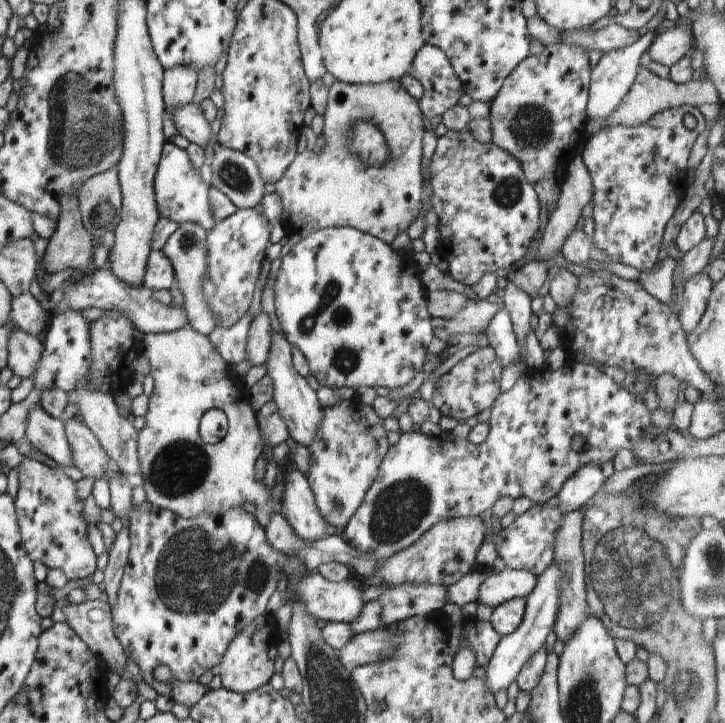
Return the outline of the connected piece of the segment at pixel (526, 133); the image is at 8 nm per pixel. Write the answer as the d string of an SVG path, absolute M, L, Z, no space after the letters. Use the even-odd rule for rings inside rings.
M556 43L548 45L539 55L529 55L504 79L498 94L491 100L489 105L489 119L492 127L492 140L496 146L511 154L521 166L526 180L534 187L542 206L540 216L540 230L528 246L528 252L524 258L512 265L510 269L500 269L495 272L498 278L506 278L513 270L519 269L528 262L528 255L533 246L544 234L548 223L548 212L552 212L552 205L558 200L559 186L563 183L567 166L572 158L578 157L582 143L588 142L590 135L587 134L587 102L589 97L589 82L591 79L590 62L588 51L582 47L568 43Z

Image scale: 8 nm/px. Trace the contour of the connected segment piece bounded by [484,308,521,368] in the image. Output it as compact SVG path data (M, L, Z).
M505 308L500 309L493 316L484 333L487 335L489 344L495 350L503 368L516 365L521 360L513 324L511 323L509 312Z

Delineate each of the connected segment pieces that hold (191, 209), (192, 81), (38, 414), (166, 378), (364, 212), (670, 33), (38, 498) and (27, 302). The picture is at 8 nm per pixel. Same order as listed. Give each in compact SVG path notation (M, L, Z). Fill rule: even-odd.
M166 140L153 182L159 215L178 224L198 223L210 230L216 224L216 220L212 216L207 197L209 188L206 169L196 169L191 164L186 150L174 145L173 140Z
M193 64L164 69L162 94L168 116L176 107L193 102L198 72L197 66Z
M40 404L32 406L28 411L25 439L54 462L62 466L73 466L65 424L58 417L49 415Z
M189 324L172 332L145 334L144 342L144 354L150 365L149 374L154 378L145 425L139 430L137 438L140 477L143 479L140 486L144 489L146 501L187 519L200 513L224 513L248 501L255 503L256 520L266 527L275 508L263 480L257 482L254 477L254 464L266 450L266 444L260 434L256 411L250 405L249 388L245 386L243 378L228 366L208 337L196 332ZM210 408L220 408L229 424L227 435L215 445L202 442L198 433L200 418Z
M388 79L383 83L352 83L348 84L335 80L328 89L327 105L324 111L323 137L325 147L319 152L305 150L296 154L291 165L284 171L280 180L275 184L275 192L281 196L283 213L281 222L286 226L288 235L299 232L307 237L315 230L326 227L352 227L363 233L379 238L386 244L391 244L394 238L408 227L420 214L422 208L422 136L424 136L424 116L419 101L417 101L399 83L398 80ZM366 119L372 121L385 136L389 159L380 166L363 163L356 155L348 150L348 133L357 121Z
M677 26L655 36L647 53L652 61L671 67L691 46L694 46L691 28L686 30L684 26Z
M24 457L16 466L19 489L14 499L22 544L32 562L42 562L51 571L60 570L66 580L88 578L96 570L97 556L87 537L88 524L82 518L83 502L76 496L76 482L61 469L50 468L42 462Z
M28 291L13 297L10 314L13 324L28 334L42 338L46 332L50 315Z

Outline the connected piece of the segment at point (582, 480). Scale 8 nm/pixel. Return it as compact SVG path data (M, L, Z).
M584 465L580 467L558 491L558 508L564 515L582 509L589 498L602 491L605 476L600 467Z

